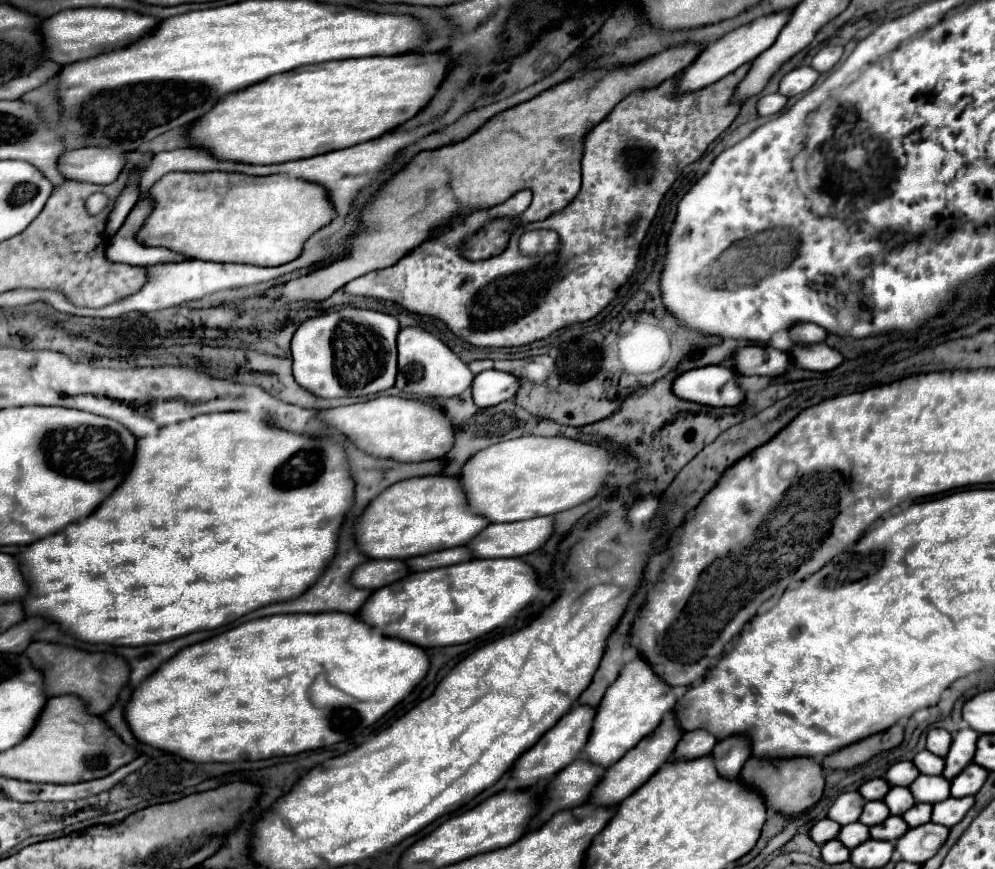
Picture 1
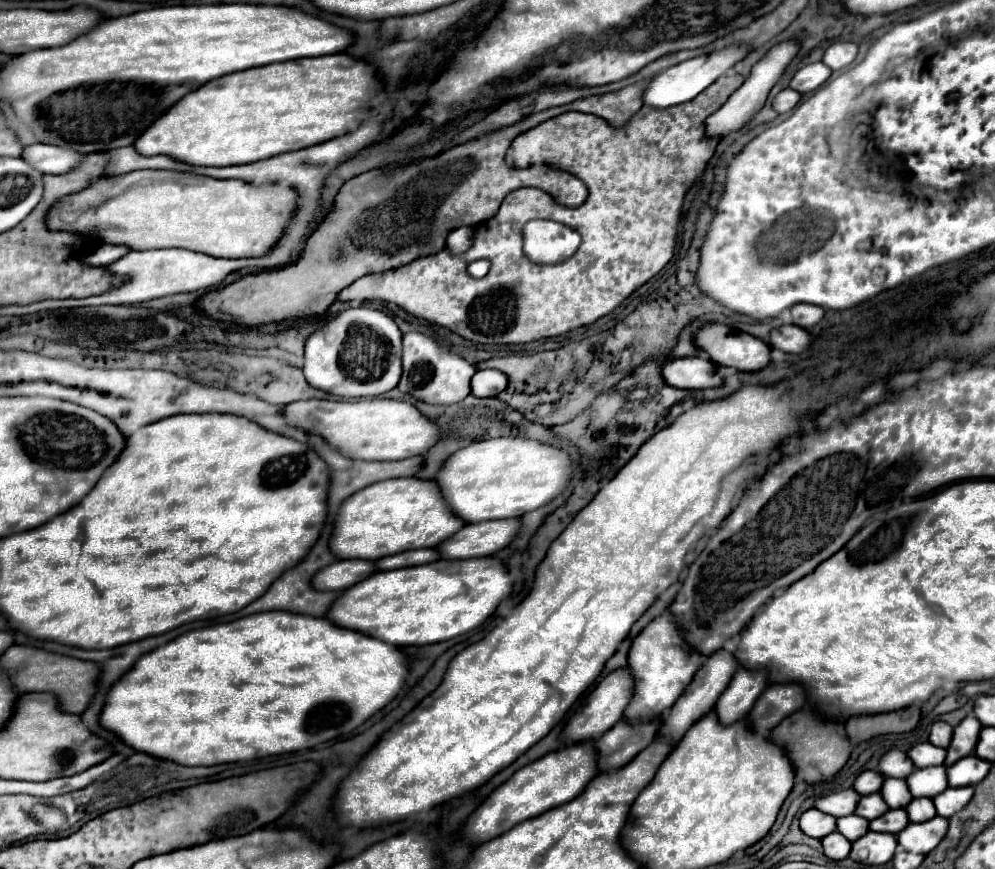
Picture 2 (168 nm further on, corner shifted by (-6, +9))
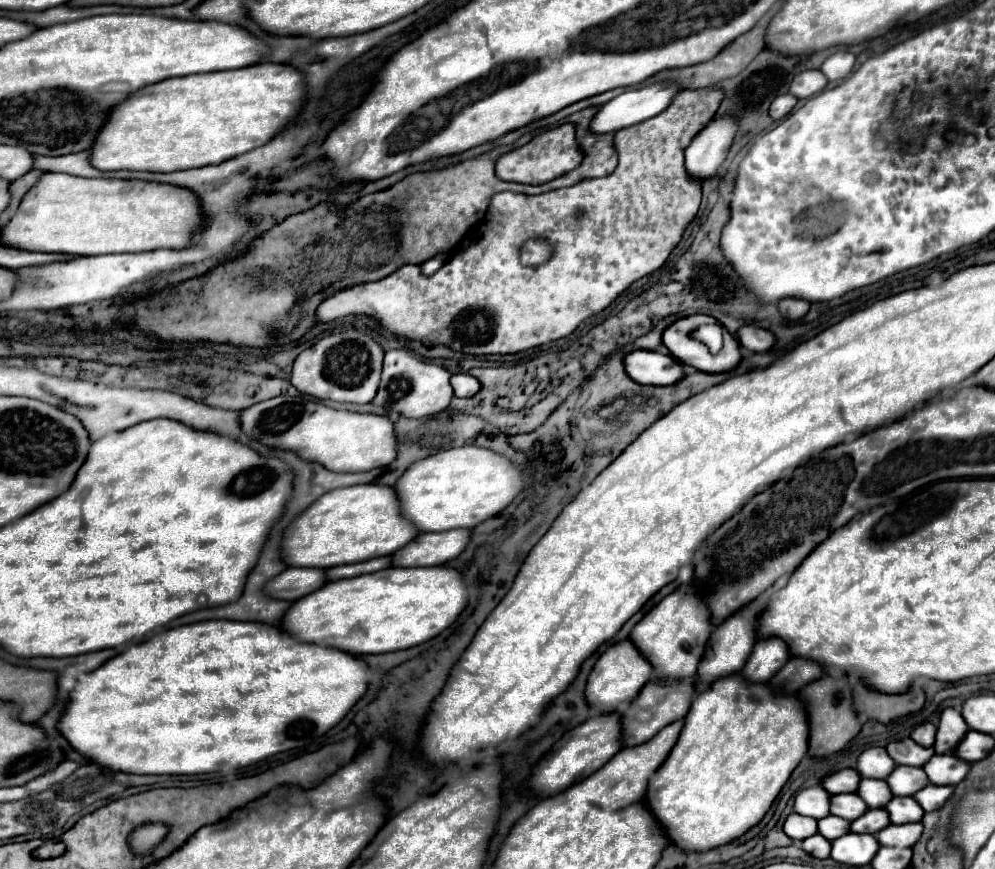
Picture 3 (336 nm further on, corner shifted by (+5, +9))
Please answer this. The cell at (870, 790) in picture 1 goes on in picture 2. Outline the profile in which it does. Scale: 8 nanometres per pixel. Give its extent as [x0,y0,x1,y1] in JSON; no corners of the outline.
[854,770,884,794]

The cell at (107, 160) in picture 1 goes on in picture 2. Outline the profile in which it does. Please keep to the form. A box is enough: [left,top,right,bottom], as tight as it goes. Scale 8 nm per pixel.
[22,144,86,174]

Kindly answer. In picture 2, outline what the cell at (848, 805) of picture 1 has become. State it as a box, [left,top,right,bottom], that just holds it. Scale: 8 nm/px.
[816,788,860,818]

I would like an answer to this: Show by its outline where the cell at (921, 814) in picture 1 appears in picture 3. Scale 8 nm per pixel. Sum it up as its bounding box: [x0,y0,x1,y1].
[885,798,923,824]

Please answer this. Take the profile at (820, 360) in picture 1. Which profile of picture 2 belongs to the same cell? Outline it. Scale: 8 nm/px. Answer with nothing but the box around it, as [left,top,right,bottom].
[768,326,812,354]

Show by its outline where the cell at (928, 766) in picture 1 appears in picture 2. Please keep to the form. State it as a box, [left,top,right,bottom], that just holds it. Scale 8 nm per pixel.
[908,742,946,768]

